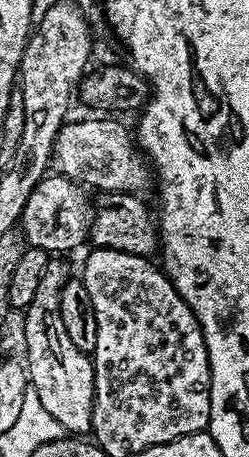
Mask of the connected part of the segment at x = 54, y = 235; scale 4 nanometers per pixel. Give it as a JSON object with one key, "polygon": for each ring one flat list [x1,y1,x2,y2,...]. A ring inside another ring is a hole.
{"polygon":[[52,173,43,177,25,204,18,225,28,247,48,252,75,250,82,242,88,241,93,219,91,206,87,203,88,191,78,182,73,182,61,174],[55,250,55,251,54,251]]}

